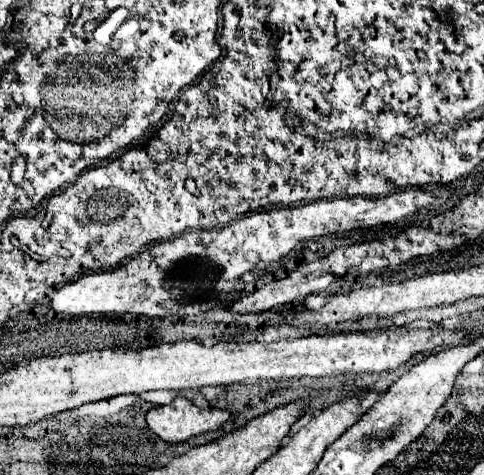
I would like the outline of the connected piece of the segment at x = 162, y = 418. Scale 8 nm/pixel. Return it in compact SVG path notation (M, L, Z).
M177 396L171 404L155 406L145 414L147 426L165 442L185 442L191 436L217 430L229 420L227 410L197 408L189 398Z

